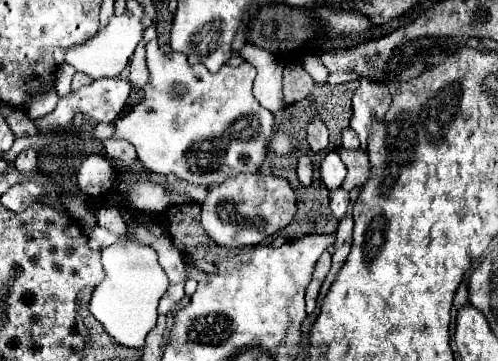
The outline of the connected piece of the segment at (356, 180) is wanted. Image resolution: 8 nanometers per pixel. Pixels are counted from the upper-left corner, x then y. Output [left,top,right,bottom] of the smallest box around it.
[336,148,370,190]

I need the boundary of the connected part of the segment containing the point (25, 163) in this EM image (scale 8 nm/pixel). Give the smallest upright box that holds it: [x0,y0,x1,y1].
[14,148,36,172]

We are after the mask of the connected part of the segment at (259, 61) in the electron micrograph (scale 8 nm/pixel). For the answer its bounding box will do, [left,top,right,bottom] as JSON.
[238,44,284,112]

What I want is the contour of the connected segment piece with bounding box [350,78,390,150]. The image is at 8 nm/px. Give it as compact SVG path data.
M360 78L360 86L354 92L352 98L352 120L350 126L356 130L360 138L360 148L366 150L366 138L370 128L372 114L378 116L378 120L386 114L386 108L390 106L390 90L384 82L374 82L370 78Z

